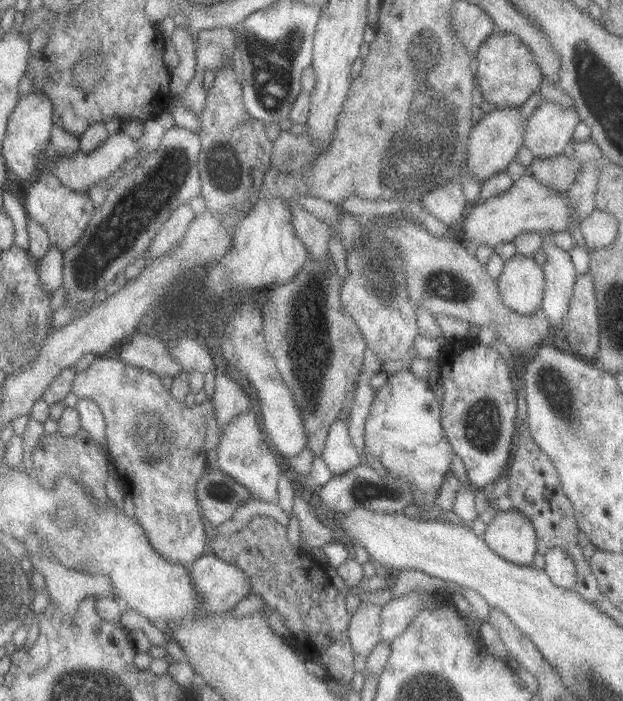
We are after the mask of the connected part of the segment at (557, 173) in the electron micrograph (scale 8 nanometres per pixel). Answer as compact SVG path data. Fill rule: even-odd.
M563 153L549 158L533 158L528 166L531 176L543 186L548 186L555 192L566 194L575 180L580 163L569 159Z

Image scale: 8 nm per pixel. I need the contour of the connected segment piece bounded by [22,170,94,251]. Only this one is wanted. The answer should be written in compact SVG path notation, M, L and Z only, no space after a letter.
M45 170L38 171L36 176L26 184L25 198L22 200L28 218L34 220L47 233L50 246L61 251L75 244L94 210L86 192L67 190L59 184L53 174Z

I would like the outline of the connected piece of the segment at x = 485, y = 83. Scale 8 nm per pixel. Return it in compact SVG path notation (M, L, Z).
M497 32L489 34L473 55L473 73L482 100L492 108L520 107L534 92L538 92L542 74L530 50L514 35Z

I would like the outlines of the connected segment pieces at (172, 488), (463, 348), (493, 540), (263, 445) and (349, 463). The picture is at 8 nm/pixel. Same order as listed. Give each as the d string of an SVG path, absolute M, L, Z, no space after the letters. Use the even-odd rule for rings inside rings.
M106 354L95 356L85 370L75 372L70 392L77 400L95 402L102 413L109 464L113 465L116 477L132 500L134 521L141 527L151 549L155 549L161 558L187 568L196 558L207 553L204 524L195 501L197 480L207 467L203 446L206 421L211 416L205 404L194 404L188 408L175 402L160 379L152 372L129 366L117 356Z
M469 330L463 338L446 340L439 348L436 363L442 384L439 414L443 436L453 455L461 460L467 482L476 491L488 490L499 477L504 475L508 465L511 437L515 432L516 382L510 378L510 370L507 369L501 355L491 348L491 344L485 346L485 344L473 342L473 336L469 336Z
M513 508L507 511L498 510L495 515L486 520L486 527L481 538L490 551L511 564L532 566L533 554L535 554L535 534L532 524L520 512Z
M254 408L235 416L221 431L215 448L215 469L246 488L253 499L275 501L276 483L282 468L282 459L268 446L258 427Z
M339 416L327 430L320 458L331 475L339 475L359 465L359 456L348 435L345 416Z

